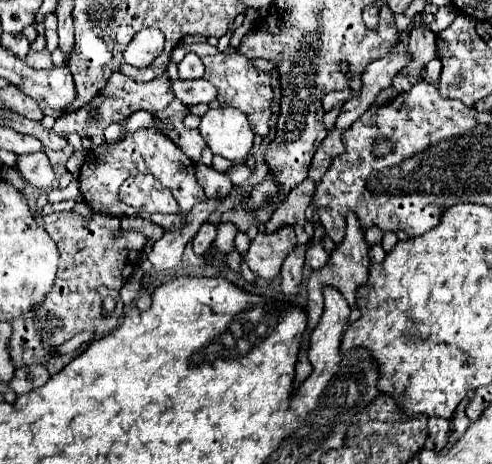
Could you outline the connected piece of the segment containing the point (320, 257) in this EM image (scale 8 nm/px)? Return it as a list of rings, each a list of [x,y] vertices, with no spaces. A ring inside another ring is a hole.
[[[313,239],[311,245],[309,245],[309,251],[307,251],[307,263],[313,267],[313,269],[321,269],[325,267],[329,261],[329,253],[323,249],[321,241]]]

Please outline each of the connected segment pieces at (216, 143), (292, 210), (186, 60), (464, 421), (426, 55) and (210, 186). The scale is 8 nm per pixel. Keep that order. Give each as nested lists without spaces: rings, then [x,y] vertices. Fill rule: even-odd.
[[[209,109],[201,117],[199,133],[207,147],[233,163],[245,159],[253,147],[255,133],[249,127],[247,117],[237,109]]]
[[[307,179],[305,183],[295,187],[287,195],[287,199],[283,203],[279,203],[275,213],[267,221],[265,233],[275,233],[275,231],[279,231],[281,227],[287,227],[287,225],[291,225],[291,227],[305,225],[305,209],[309,207],[313,193],[315,193],[315,183],[311,179]]]
[[[187,53],[183,57],[183,61],[179,63],[179,77],[181,79],[201,79],[203,73],[205,73],[205,67],[195,53]]]
[[[463,399],[459,405],[457,405],[457,411],[455,411],[455,417],[453,417],[453,429],[455,433],[461,437],[465,433],[465,429],[469,427],[469,417],[465,415],[465,407],[467,407],[467,399]]]
[[[421,15],[413,17],[413,21],[417,23],[417,27],[409,33],[411,61],[403,67],[403,73],[409,77],[419,77],[423,73],[423,69],[427,67],[427,63],[437,57],[437,51],[435,51],[435,33],[431,29],[425,29],[419,25]]]
[[[197,163],[197,181],[205,189],[207,199],[223,201],[231,193],[231,189],[233,189],[231,179],[225,173],[219,173],[213,167],[205,167],[201,163]]]

